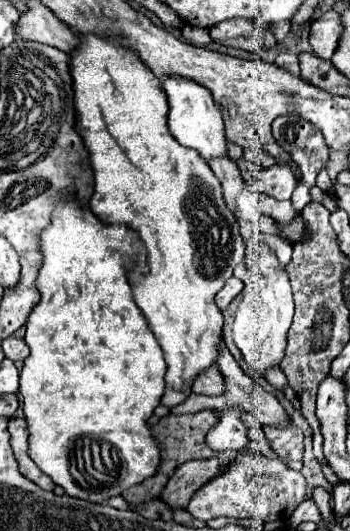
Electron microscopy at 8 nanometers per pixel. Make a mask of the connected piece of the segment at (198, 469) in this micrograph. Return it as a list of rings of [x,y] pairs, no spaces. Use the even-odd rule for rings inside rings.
[[[209,458],[209,460],[193,460],[179,466],[173,474],[173,478],[167,482],[161,500],[165,500],[171,506],[185,508],[191,500],[191,496],[205,486],[205,482],[211,482],[221,470],[229,466],[229,458]]]

